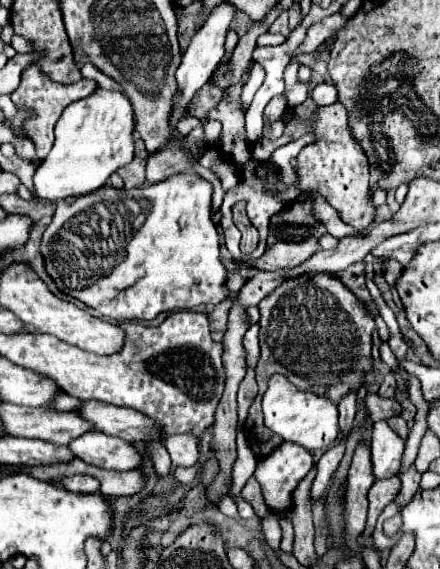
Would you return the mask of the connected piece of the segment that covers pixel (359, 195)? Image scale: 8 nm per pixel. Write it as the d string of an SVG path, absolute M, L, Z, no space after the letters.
M340 102L322 106L314 118L314 134L320 136L316 144L304 146L297 156L298 186L284 186L282 176L278 174L276 188L280 190L284 202L294 202L300 194L300 190L306 192L320 192L330 206L334 206L340 214L340 218L354 226L358 232L364 232L376 216L376 208L372 204L372 194L370 194L370 172L368 172L368 158L360 144L352 138L348 130L348 114Z

